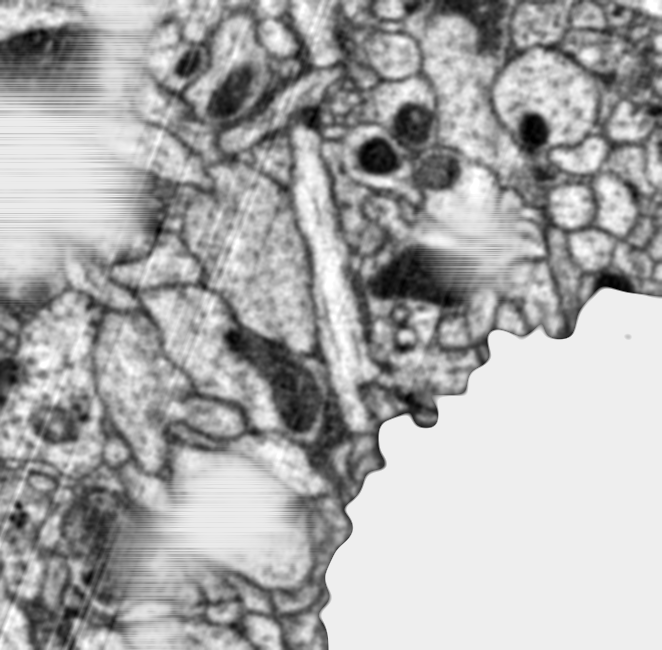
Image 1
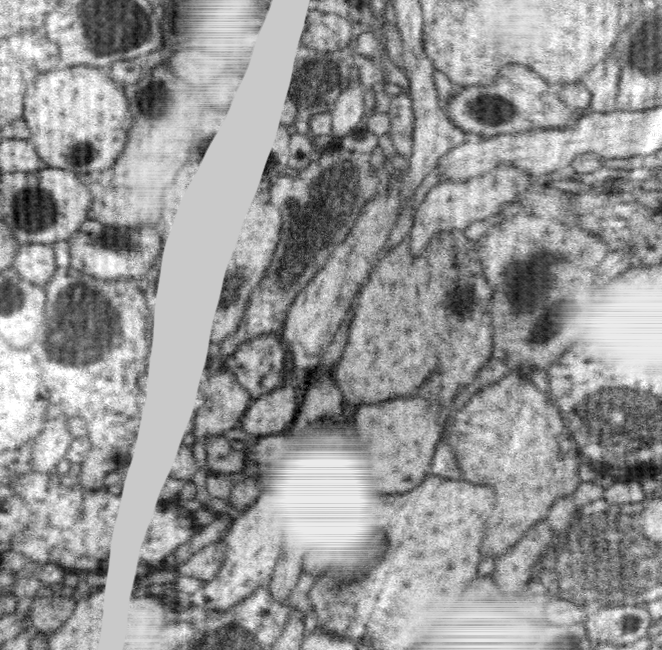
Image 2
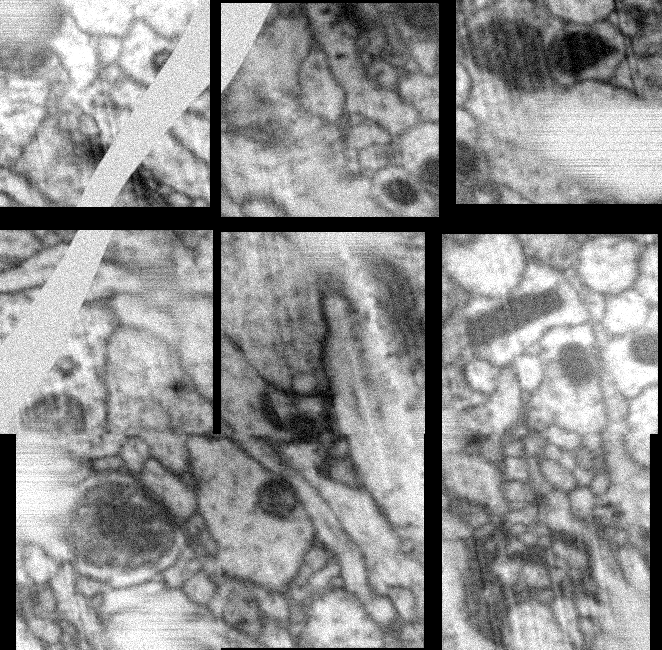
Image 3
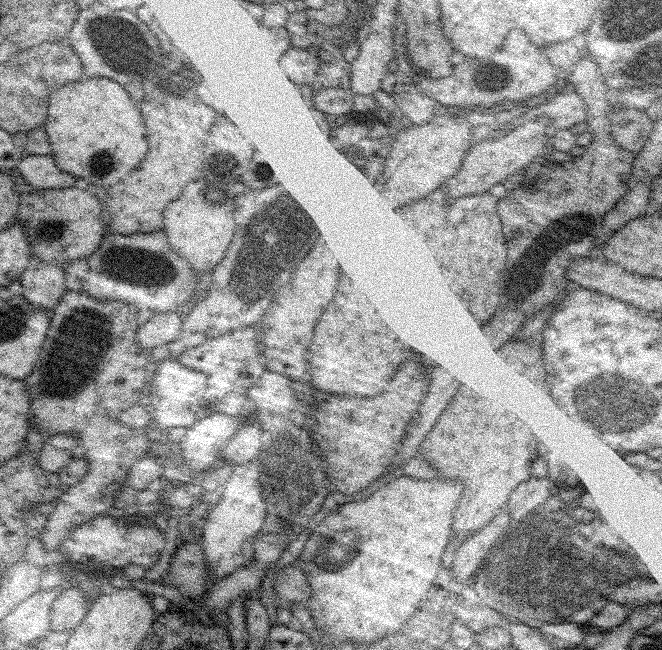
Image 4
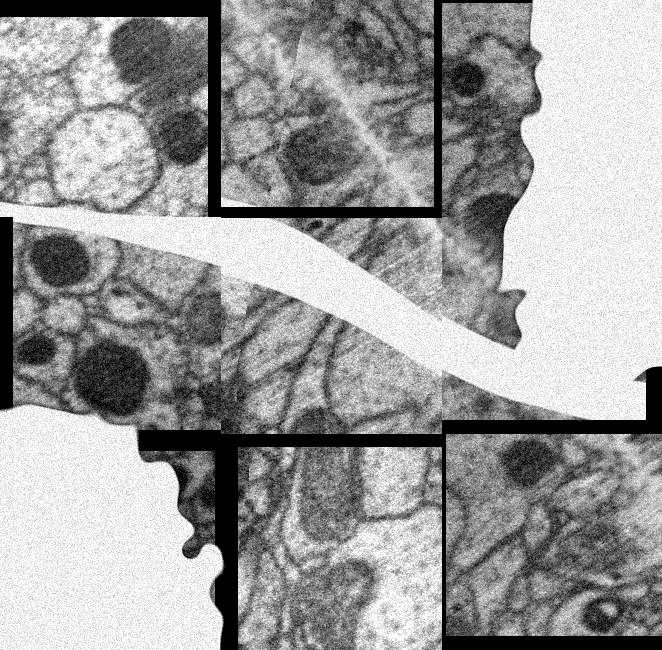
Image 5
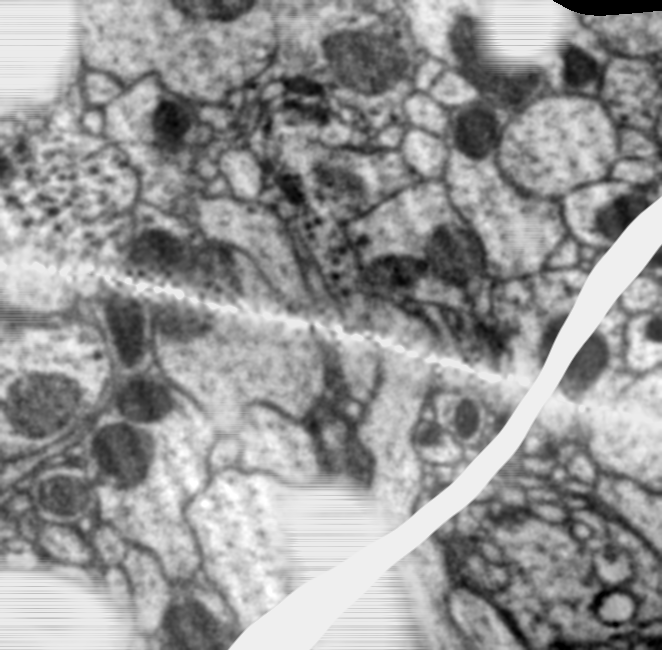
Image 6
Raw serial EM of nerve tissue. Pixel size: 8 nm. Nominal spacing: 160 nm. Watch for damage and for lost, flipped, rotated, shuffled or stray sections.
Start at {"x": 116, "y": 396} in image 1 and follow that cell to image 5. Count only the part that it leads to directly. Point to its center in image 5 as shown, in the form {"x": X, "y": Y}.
{"x": 490, "y": 444}

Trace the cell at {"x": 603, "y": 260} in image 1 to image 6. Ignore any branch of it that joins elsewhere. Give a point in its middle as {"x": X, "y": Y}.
{"x": 638, "y": 295}

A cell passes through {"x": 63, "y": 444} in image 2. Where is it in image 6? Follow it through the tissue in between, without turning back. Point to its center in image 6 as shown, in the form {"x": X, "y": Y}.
{"x": 651, "y": 515}

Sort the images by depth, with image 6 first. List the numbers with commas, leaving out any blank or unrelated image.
6, 5, 2, 4, 3, 1

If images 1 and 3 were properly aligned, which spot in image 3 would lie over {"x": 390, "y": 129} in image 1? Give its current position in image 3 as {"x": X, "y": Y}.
{"x": 414, "y": 166}

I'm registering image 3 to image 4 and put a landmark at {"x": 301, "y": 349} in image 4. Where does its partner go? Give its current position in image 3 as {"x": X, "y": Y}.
{"x": 351, "y": 362}

